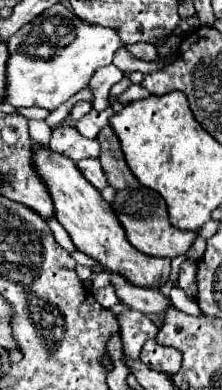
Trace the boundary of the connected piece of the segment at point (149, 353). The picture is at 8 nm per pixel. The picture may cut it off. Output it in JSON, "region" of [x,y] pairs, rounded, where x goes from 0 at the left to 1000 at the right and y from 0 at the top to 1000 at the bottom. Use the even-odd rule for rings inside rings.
{"region":[[[662,872],[635,892],[635,928],[680,949],[797,959],[797,949],[815,944],[815,903],[761,887],[716,887],[698,872]]]}

